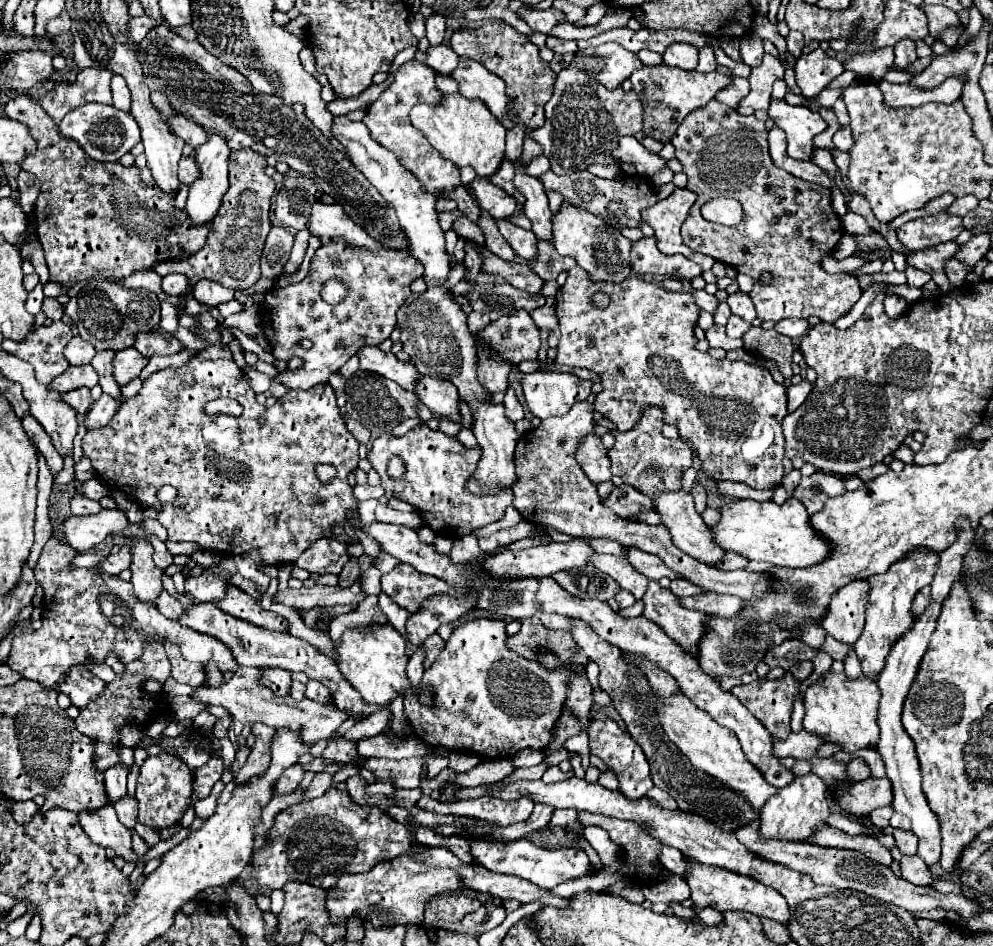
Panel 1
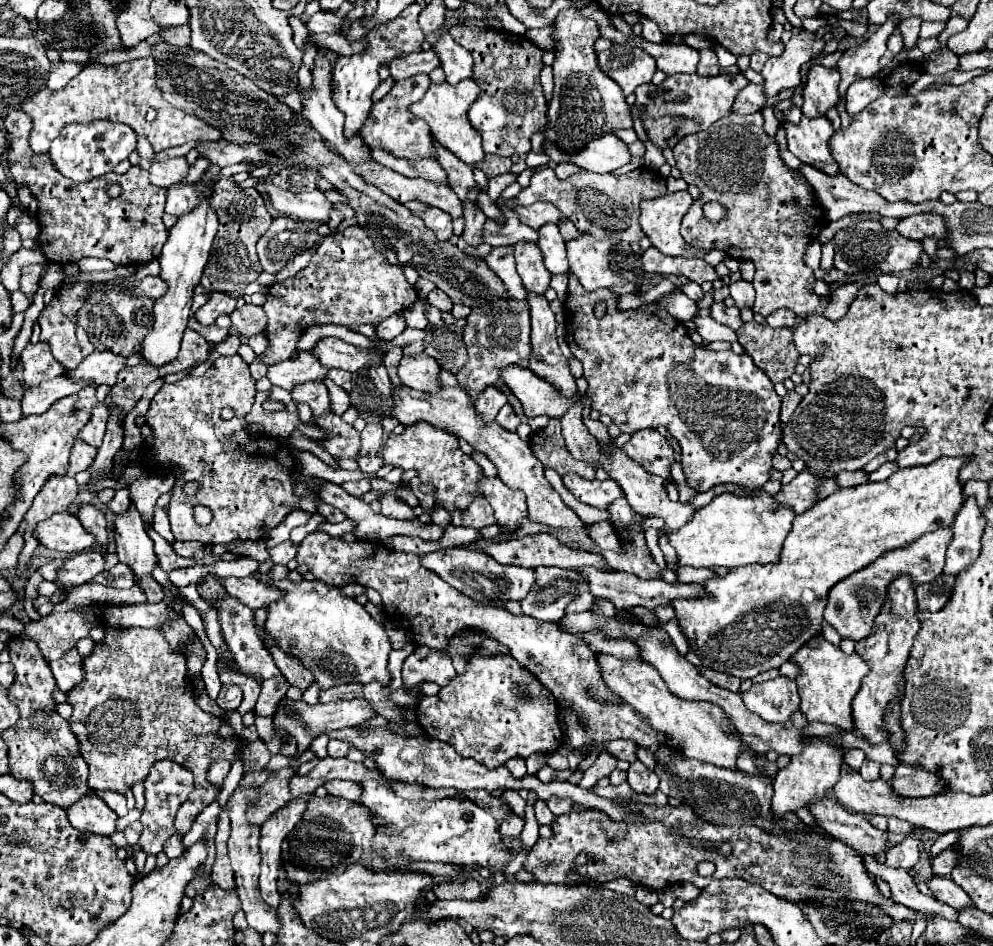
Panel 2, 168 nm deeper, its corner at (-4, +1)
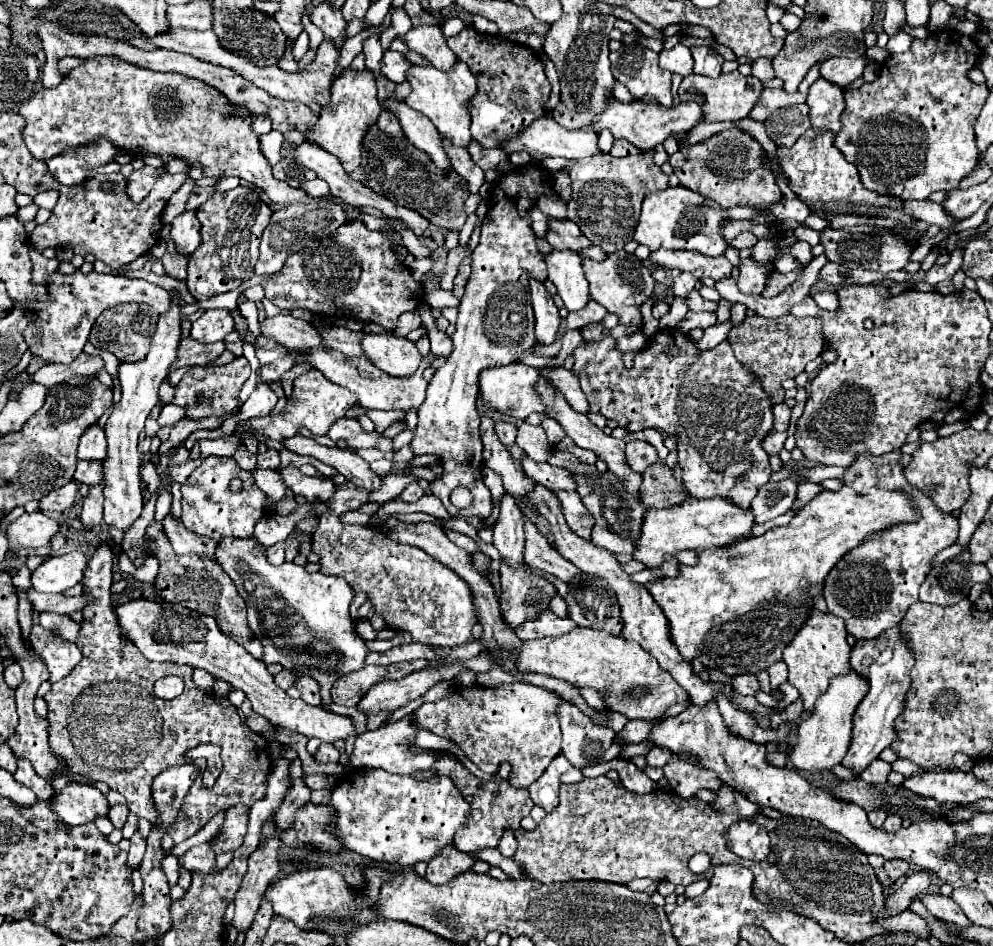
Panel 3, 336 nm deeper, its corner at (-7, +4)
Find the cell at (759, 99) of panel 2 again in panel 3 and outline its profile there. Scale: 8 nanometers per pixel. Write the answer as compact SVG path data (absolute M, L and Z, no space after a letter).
M764 88L760 94L760 100L754 104L750 118L756 122L764 122L774 110L778 108L786 108L786 106L796 106L806 102L806 94L802 92L794 92L788 94L784 90L776 90L776 88Z

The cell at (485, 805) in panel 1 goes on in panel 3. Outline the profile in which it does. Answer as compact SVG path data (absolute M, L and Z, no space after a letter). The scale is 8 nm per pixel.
M508 830L508 832L502 836L502 840L500 840L500 844L498 844L498 850L500 850L504 856L514 856L516 848L518 848L518 844L516 844L516 832L514 832L514 830Z

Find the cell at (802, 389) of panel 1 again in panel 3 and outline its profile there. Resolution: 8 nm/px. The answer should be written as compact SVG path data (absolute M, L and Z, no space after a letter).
M784 402L782 404L776 404L774 406L774 430L776 432L786 432L788 422L790 422L790 416L792 416L792 410Z

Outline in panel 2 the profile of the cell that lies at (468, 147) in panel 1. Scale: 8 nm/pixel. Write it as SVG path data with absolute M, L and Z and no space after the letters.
M463 79L457 85L449 85L449 83L435 85L435 83L431 83L425 97L421 101L409 105L409 111L413 115L417 115L429 123L433 137L443 147L447 147L451 153L455 153L461 161L465 161L469 165L479 163L485 155L483 147L481 147L481 137L477 135L477 131L473 131L469 119L467 119L467 111L473 105L473 101L477 99L477 95L479 95L479 87L473 79Z

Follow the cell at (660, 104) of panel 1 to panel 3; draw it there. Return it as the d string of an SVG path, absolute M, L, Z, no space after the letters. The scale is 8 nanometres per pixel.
M738 70L730 74L720 74L718 78L706 78L700 74L690 74L682 80L678 94L680 100L696 100L704 108L704 122L736 122L748 116L754 102L762 92L762 82L754 76L742 76Z

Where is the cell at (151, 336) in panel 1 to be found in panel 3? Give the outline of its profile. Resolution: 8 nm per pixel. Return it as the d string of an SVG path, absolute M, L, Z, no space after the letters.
M182 338L182 344L178 348L178 360L176 360L176 368L182 366L198 366L204 364L208 366L210 362L214 362L220 354L224 352L224 344L222 342L214 342L214 344L200 344L198 340Z

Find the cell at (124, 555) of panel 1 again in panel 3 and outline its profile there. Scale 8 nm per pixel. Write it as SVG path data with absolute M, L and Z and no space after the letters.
M82 550L54 556L32 574L32 588L38 592L64 592L80 584L84 568L88 568L88 558Z

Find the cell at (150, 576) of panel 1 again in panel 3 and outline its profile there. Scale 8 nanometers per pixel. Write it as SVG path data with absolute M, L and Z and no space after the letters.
M176 290L170 292L172 296L172 306L164 316L158 318L156 332L152 334L150 340L150 350L148 356L140 362L124 362L120 366L120 384L122 384L122 402L120 406L112 412L112 416L106 422L106 440L108 440L108 454L104 460L104 522L108 526L120 528L122 532L130 530L132 524L140 518L142 514L142 486L140 486L140 454L138 454L138 434L144 430L144 422L150 414L150 410L158 402L158 388L162 380L168 376L170 366L176 362L176 352L178 344L182 338L182 310L184 310L184 300Z

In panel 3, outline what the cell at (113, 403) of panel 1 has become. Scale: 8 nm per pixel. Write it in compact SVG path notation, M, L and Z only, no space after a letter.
M96 422L92 424L92 428L88 428L82 438L80 438L80 446L78 446L78 458L84 460L104 460L106 452L104 452L104 428Z

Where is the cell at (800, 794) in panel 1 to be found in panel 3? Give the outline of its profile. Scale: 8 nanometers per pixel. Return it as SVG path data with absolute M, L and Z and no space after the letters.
M856 672L836 676L830 682L828 692L824 692L824 696L816 700L816 708L812 716L806 722L800 722L798 744L792 746L788 752L792 764L798 770L808 770L808 772L832 770L834 766L840 764L840 760L844 760L848 752L848 744L852 740L852 712L856 710L856 704L860 704L866 692L868 692L868 682Z

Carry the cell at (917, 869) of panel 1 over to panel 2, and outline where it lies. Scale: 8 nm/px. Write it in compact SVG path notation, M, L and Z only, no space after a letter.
M931 877L927 885L929 885L929 889L933 891L933 895L939 897L941 903L953 907L955 911L963 911L963 909L967 909L967 907L973 907L971 897L969 897L965 891L961 891L961 887L957 887L957 885L955 885L951 879L947 879L947 877Z

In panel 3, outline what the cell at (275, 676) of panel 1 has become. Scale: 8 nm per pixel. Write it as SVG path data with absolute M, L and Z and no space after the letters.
M152 522L146 528L146 534L156 540L154 556L160 562L160 574L156 578L156 588L158 588L158 594L162 596L162 600L172 602L172 604L182 604L188 610L214 616L220 624L220 630L226 636L232 636L232 640L236 640L240 646L244 646L254 658L262 660L262 644L256 636L252 636L252 630L246 624L248 622L246 620L246 604L244 604L244 598L236 592L236 586L232 584L230 576L212 560L200 560L198 556L174 554L172 546L168 544L168 540L162 532L162 526L158 522Z

